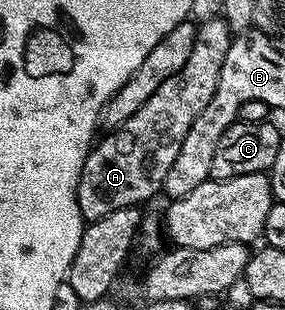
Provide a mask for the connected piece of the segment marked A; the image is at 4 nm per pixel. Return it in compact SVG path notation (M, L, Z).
M214 16L211 22L201 23L196 32L196 44L192 44L192 53L188 56L188 64L180 68L176 76L168 76L148 100L128 120L109 131L106 139L99 141L86 155L82 171L78 177L78 207L87 223L100 220L111 212L120 212L120 208L129 206L141 207L155 193L161 191L164 176L168 176L168 168L176 164L176 156L180 156L180 144L184 144L184 136L188 136L188 128L208 108L208 100L216 96L216 84L220 84L220 68L224 68L224 56L228 56L228 48L232 35L221 17Z

